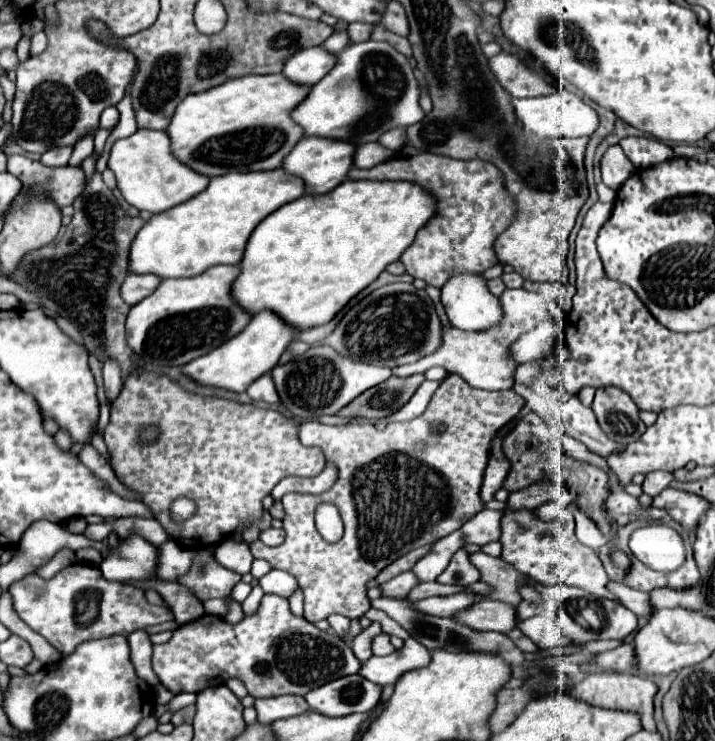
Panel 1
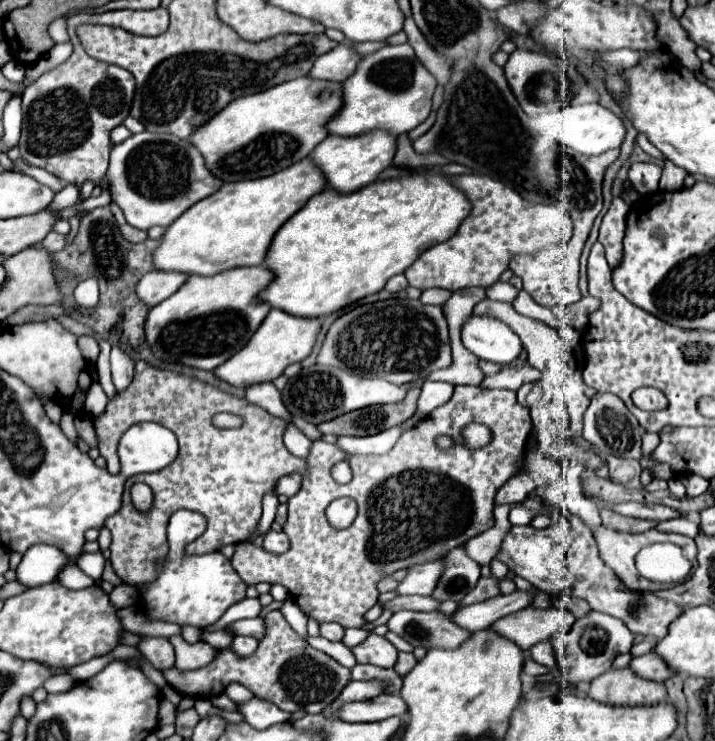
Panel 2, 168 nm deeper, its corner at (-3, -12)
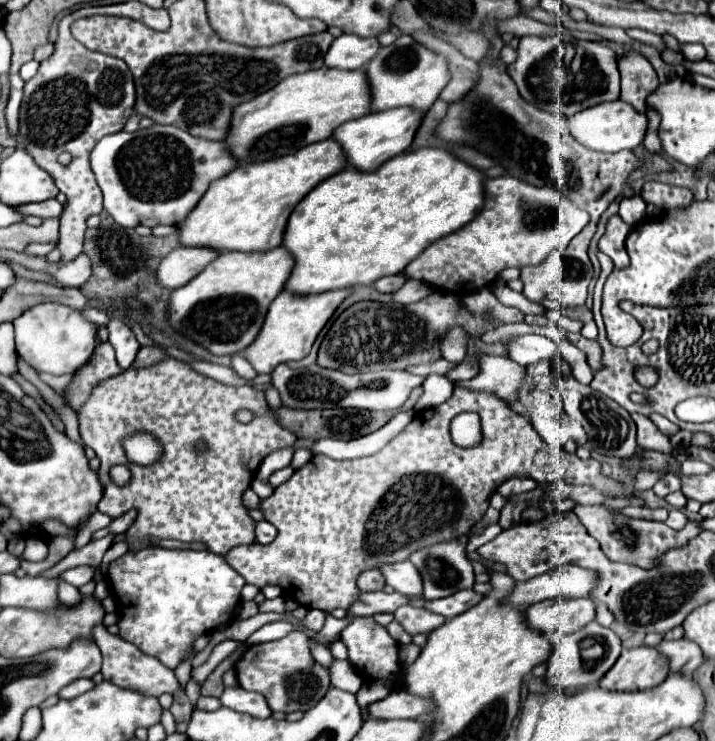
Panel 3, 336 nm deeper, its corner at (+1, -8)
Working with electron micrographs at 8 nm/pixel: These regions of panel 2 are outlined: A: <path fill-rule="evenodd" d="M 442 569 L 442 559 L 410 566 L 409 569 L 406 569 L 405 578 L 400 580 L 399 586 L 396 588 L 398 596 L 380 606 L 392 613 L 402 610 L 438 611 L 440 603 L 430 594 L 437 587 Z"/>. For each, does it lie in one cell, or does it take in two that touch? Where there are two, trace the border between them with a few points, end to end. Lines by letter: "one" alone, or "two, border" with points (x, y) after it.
A: two, border (398, 595), (414, 594), (429, 595)

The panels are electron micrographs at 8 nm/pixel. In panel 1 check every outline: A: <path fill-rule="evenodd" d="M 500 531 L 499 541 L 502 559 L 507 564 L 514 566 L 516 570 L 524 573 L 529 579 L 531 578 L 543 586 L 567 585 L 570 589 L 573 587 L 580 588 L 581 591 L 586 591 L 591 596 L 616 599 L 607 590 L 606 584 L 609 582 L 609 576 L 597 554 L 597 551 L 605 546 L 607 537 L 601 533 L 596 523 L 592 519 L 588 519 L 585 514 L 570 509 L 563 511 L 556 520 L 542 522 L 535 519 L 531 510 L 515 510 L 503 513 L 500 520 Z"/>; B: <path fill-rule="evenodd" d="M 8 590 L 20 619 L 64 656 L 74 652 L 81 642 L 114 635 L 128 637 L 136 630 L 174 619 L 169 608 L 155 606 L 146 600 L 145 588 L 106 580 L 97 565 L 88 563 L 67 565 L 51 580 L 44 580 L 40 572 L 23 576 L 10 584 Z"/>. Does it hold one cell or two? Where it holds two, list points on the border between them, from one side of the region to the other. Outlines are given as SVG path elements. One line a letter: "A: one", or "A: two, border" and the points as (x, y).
A: two, border (575, 512), (574, 532), (577, 539), (596, 551)
B: one

